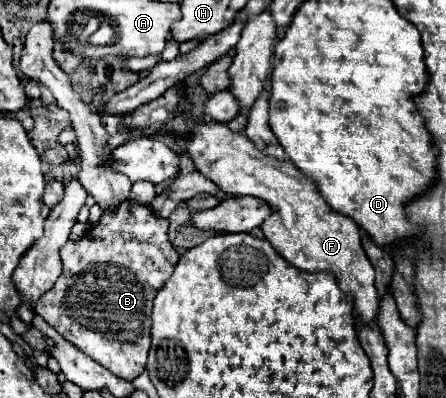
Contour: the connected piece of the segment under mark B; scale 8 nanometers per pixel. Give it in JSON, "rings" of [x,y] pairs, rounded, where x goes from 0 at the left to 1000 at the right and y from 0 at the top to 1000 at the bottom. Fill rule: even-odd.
{"rings":[[[296,503],[278,508],[274,518],[265,518],[260,528],[242,533],[242,538],[233,533],[233,543],[224,548],[224,558],[220,558],[206,578],[197,578],[197,583],[188,588],[188,598],[179,598],[179,603],[170,603],[170,608],[157,608],[157,603],[152,603],[148,618],[135,628],[139,663],[143,663],[139,693],[126,704],[126,714],[117,719],[117,729],[108,729],[103,739],[90,744],[90,754],[85,754],[81,769],[76,769],[81,789],[90,789],[139,849],[148,849],[152,859],[161,859],[175,879],[184,879],[184,884],[197,889],[206,905],[215,905],[215,910],[229,915],[233,925],[251,930],[251,940],[260,940],[265,950],[278,950],[278,955],[300,955],[300,950],[309,950],[309,945],[327,930],[327,894],[332,894],[332,879],[336,879],[336,844],[341,844],[341,839],[336,839],[336,814],[341,814],[341,804],[336,804],[336,789],[341,789],[341,754],[345,754],[350,734],[372,714],[372,704],[386,693],[390,658],[399,658],[399,633],[395,633],[395,623],[377,608],[377,588],[372,588],[372,583],[377,583],[377,553],[350,548],[332,518],[309,513],[309,508],[296,508]]]}

